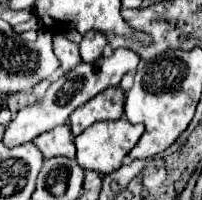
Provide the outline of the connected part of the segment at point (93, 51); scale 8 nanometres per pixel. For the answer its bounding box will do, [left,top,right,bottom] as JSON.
[80,32,106,62]

